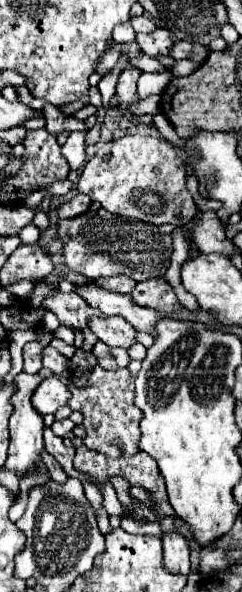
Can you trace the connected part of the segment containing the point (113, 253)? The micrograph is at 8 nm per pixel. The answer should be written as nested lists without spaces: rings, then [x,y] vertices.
[[[105,209],[87,211],[73,219],[59,219],[57,235],[63,241],[65,265],[89,279],[127,275],[135,281],[161,277],[171,259],[171,235],[161,233],[155,225],[113,215]]]

